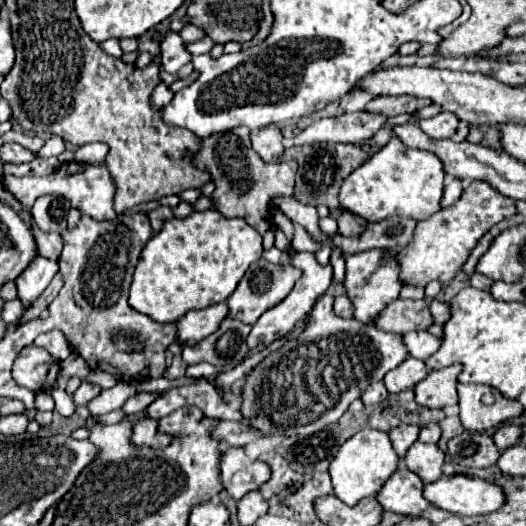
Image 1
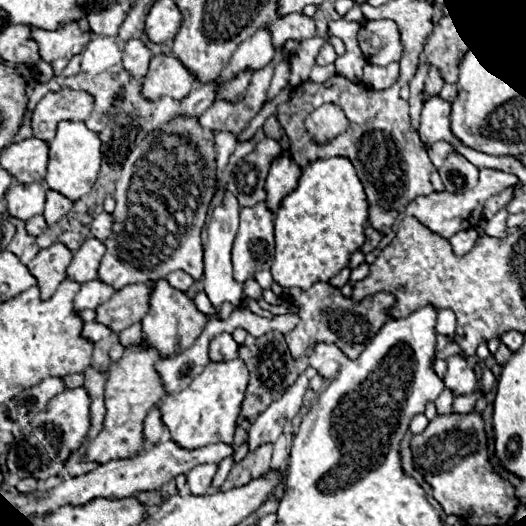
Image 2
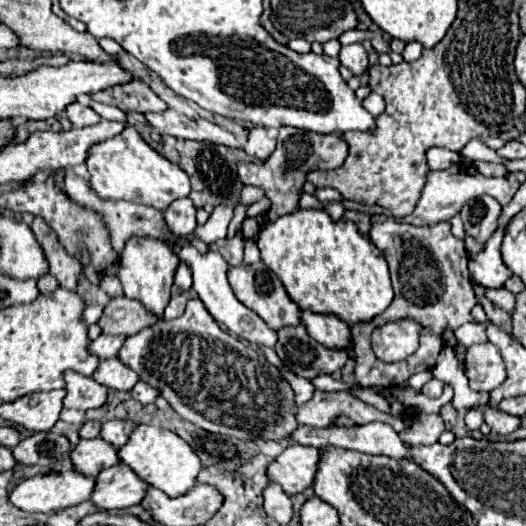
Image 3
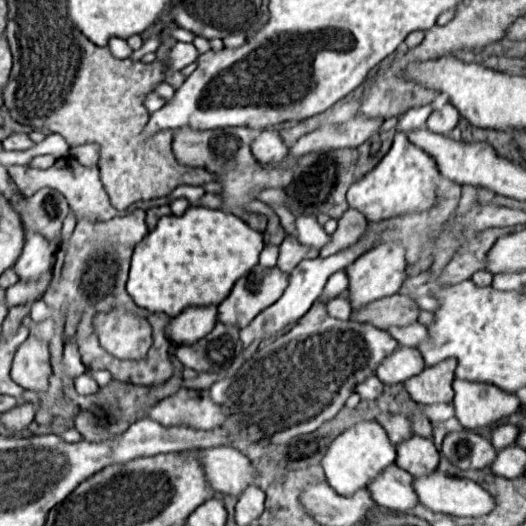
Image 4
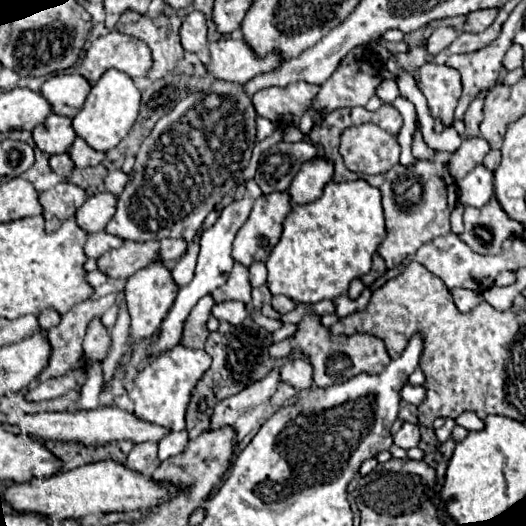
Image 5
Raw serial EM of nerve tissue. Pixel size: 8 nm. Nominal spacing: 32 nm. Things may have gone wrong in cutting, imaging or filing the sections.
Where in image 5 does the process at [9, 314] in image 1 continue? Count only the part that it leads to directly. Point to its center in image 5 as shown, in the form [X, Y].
[471, 152]

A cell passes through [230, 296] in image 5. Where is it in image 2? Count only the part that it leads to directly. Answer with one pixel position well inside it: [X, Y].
[251, 289]

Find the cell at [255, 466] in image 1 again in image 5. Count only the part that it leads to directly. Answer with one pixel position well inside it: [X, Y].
[232, 60]

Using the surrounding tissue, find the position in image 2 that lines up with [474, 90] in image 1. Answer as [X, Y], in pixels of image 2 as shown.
[195, 524]

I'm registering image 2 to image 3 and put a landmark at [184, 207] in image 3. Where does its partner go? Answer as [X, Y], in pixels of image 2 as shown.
[228, 353]

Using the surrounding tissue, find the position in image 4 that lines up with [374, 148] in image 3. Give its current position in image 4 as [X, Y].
[148, 143]

